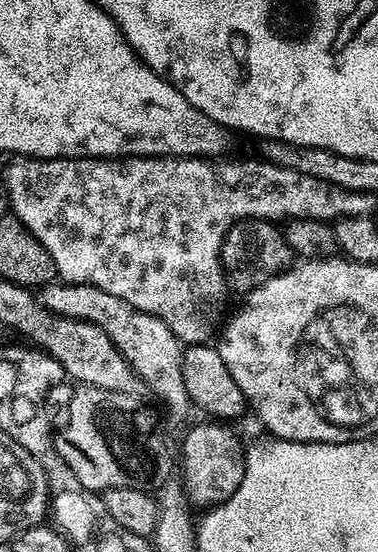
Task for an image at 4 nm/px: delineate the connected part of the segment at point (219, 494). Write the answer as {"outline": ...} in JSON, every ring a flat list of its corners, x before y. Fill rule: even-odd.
{"outline":[[208,422,212,424,196,424,184,436,184,476,182,475,182,491,187,497,189,505,200,507,200,510,211,510,218,504,226,501,242,486,244,477,245,445,240,445,240,440,231,432,231,427,220,422]]}

